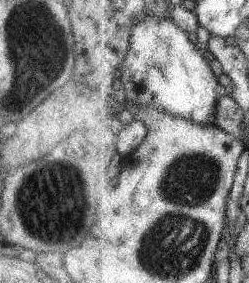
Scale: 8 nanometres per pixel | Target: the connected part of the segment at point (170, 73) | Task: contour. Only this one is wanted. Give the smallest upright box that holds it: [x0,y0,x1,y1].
[116,17,220,124]

